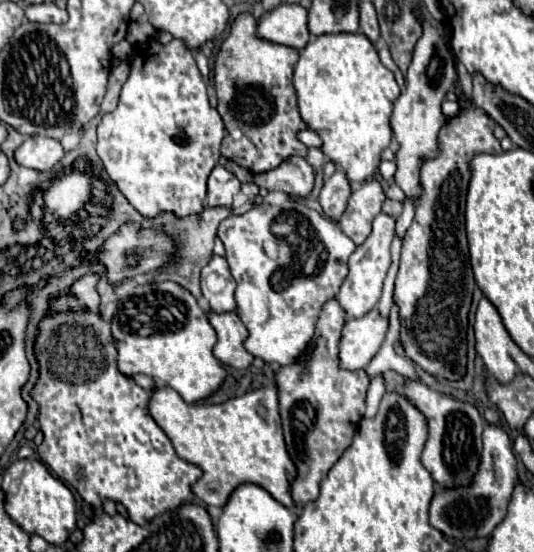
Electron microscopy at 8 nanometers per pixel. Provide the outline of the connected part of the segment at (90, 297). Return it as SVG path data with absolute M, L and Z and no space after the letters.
M94 274L82 276L62 298L52 302L52 314L40 322L40 336L34 346L40 362L40 380L32 394L40 404L38 422L44 432L38 456L58 478L72 484L92 508L100 508L104 498L122 502L130 520L144 526L154 516L194 500L190 486L202 476L202 470L176 456L172 442L148 414L150 394L118 372L110 326L98 316L96 280L98 276Z

